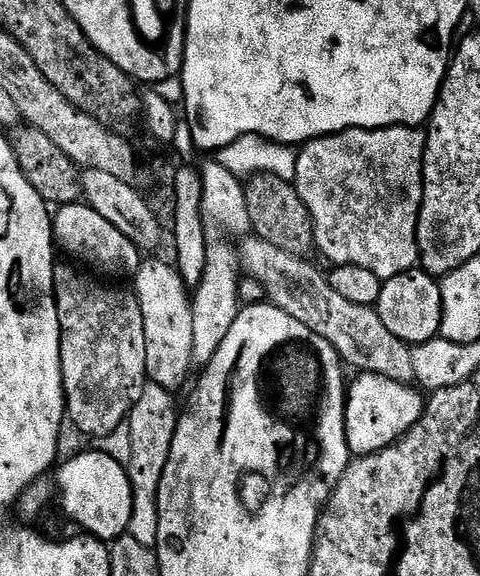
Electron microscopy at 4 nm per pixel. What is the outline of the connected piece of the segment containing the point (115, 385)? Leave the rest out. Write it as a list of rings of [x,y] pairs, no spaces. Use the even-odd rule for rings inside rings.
[[[60,264],[55,270],[55,298],[61,323],[61,367],[63,368],[63,392],[67,398],[66,412],[79,424],[83,433],[103,437],[131,416],[137,399],[149,384],[147,372],[147,343],[145,319],[141,303],[134,292],[110,289],[74,269],[74,264]]]

